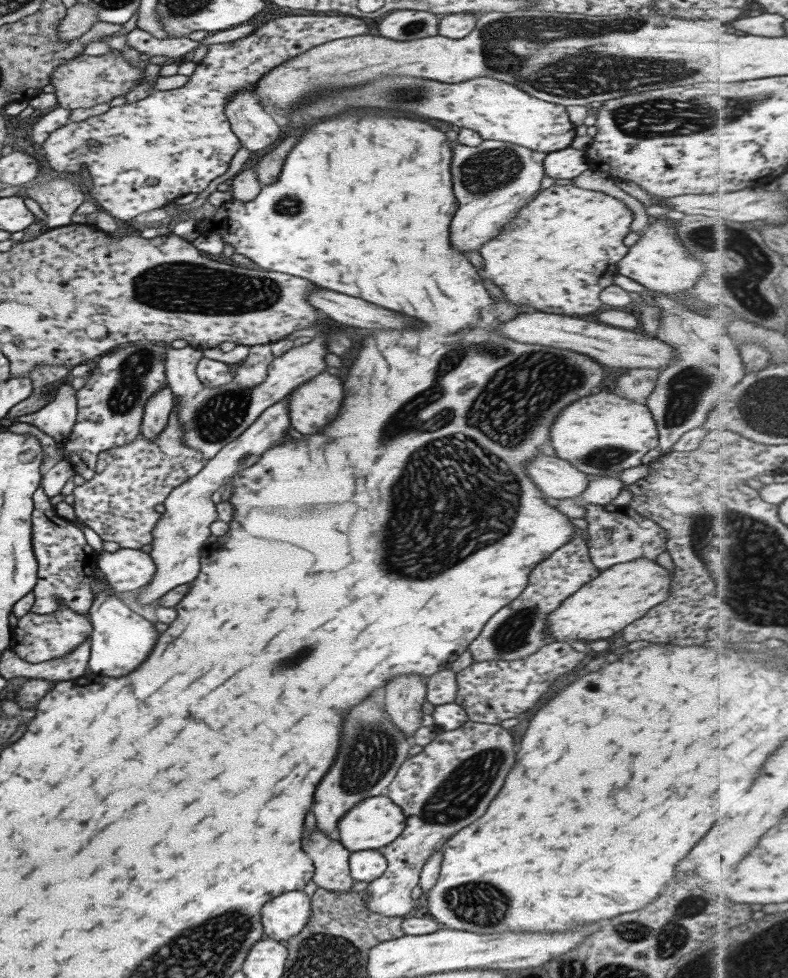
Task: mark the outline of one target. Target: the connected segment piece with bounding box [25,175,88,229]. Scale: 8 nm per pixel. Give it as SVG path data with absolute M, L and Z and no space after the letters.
M75 175L49 179L47 183L33 185L25 192L45 213L48 229L69 225L72 212L88 199L83 184Z

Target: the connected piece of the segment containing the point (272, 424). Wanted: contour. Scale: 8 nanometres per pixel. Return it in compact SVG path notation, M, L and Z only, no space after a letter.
M288 398L274 402L267 407L237 438L222 446L217 454L207 459L203 468L188 478L183 484L171 489L162 502L164 506L160 519L152 530L151 551L149 556L155 565L155 574L148 582L149 585L139 592L136 597L141 605L149 605L163 597L168 590L175 586L188 584L197 576L200 569L200 558L207 548L210 548L207 538L211 536L209 525L216 520L215 504L211 501L211 494L227 484L230 480L248 466L253 466L268 448L277 446L287 436L289 413Z

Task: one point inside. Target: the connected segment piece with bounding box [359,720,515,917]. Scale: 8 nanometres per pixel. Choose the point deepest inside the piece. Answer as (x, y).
(440, 790)

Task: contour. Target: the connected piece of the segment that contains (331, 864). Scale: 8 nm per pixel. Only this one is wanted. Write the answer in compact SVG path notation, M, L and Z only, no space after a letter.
M317 828L303 830L301 849L311 859L313 877L310 879L319 889L334 893L351 892L351 876L349 875L349 851L341 843L330 840Z

